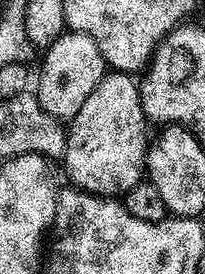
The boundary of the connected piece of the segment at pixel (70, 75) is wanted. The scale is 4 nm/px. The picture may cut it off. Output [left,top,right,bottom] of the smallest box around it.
[34,31,106,123]

